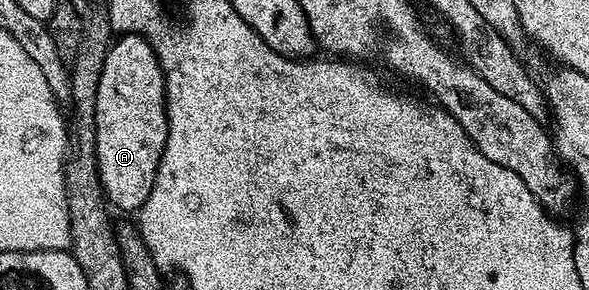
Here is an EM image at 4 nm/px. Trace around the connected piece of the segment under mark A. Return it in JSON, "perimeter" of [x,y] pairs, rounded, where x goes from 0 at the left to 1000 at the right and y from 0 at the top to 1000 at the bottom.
{"perimeter":[[[236,114],[200,124],[185,159],[182,203],[175,217],[175,259],[168,259],[168,328],[161,328],[161,493],[165,586],[180,697],[194,724],[207,721],[212,734],[238,728],[250,672],[256,672],[270,548],[284,493],[284,383],[280,252],[253,141]]]}

